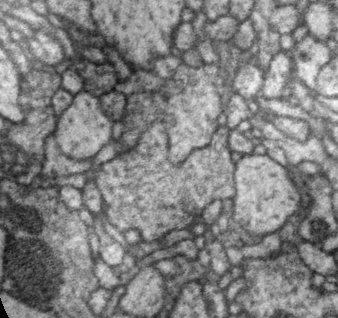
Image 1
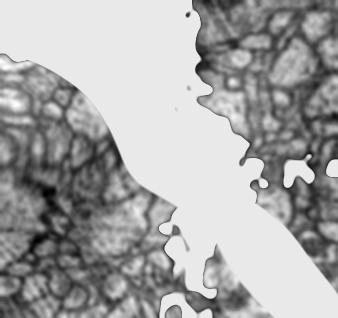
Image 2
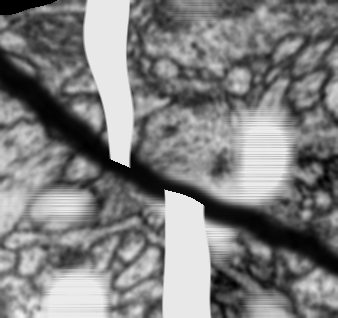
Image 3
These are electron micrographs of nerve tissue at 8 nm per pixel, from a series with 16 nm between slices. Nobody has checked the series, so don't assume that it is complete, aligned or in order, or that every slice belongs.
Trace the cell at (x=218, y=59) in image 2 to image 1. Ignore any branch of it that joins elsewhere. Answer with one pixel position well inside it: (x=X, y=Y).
(x=112, y=252)

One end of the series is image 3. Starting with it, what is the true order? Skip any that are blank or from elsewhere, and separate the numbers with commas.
3, 2, 1

